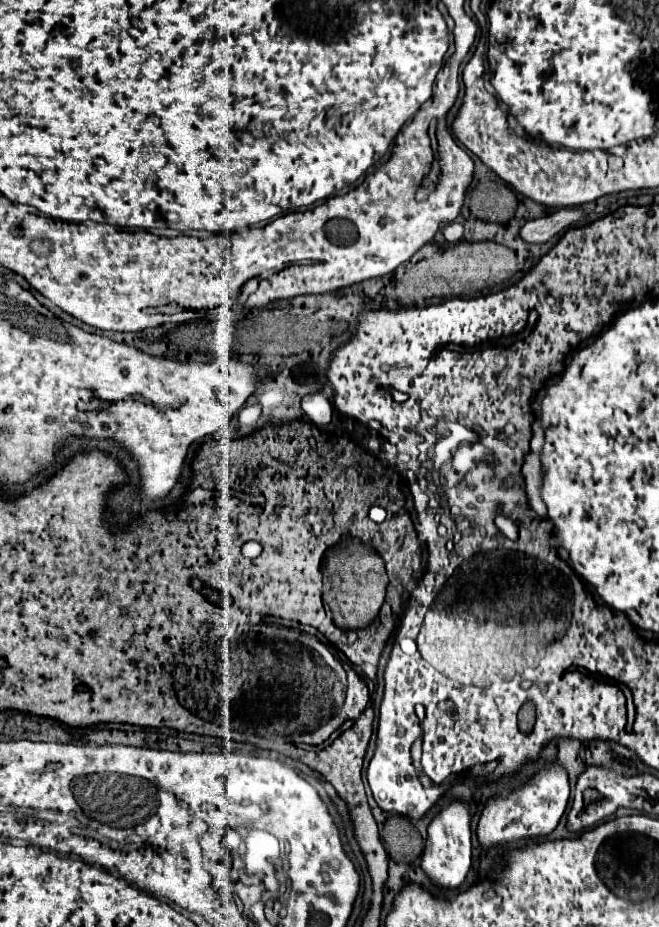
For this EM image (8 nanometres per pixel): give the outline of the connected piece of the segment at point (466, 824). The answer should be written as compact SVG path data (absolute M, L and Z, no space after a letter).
M452 803L442 809L428 827L428 839L422 853L422 871L440 889L458 889L472 863L472 841L470 841L470 811L464 803Z

